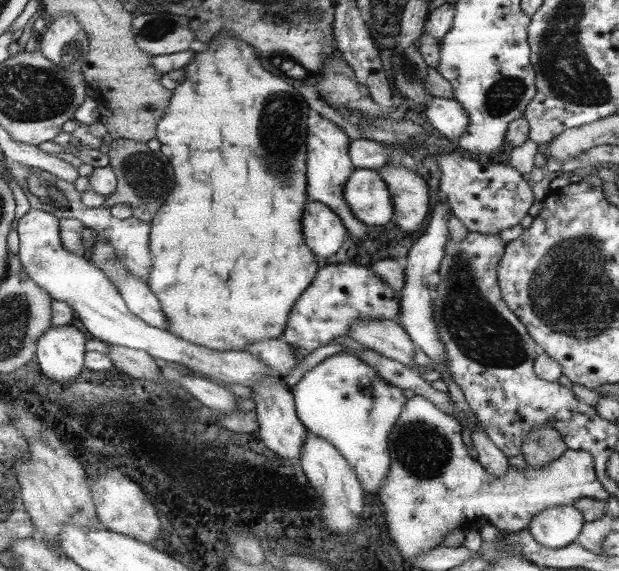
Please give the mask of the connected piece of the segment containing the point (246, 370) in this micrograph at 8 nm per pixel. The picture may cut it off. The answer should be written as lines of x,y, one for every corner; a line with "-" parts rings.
31,209
17,221
18,255
23,270
44,287
53,299
66,303
97,339
109,344
147,351
153,358
178,362
193,371
201,372
229,384
253,386
262,376
278,376
265,361
247,351
211,350
179,338
171,332
151,326
128,309
119,288
91,260
82,261
75,252
65,250
60,238
60,218
49,211

